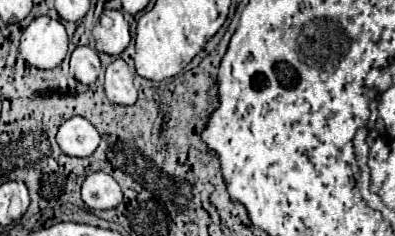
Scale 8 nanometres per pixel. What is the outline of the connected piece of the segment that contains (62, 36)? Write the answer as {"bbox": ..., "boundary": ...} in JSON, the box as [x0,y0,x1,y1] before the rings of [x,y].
{"bbox":[20,17,68,69],"boundary":[[[50,17],[34,19],[20,37],[20,55],[38,69],[54,69],[68,51],[68,35],[60,21]]]}

